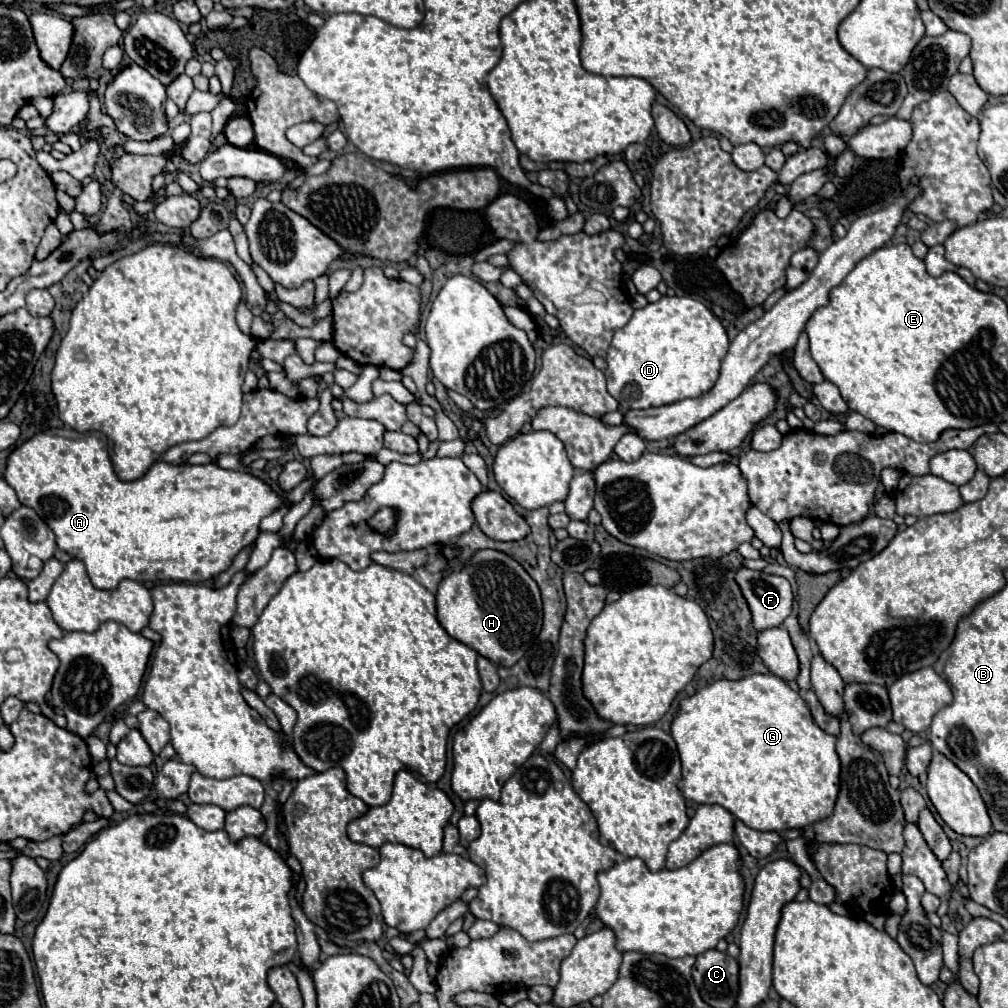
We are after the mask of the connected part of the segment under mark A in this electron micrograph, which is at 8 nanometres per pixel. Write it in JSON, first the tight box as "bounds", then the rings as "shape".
{"bounds":[4,428,282,590],"shape":[[[52,428],[46,432],[38,432],[36,436],[28,438],[24,444],[20,444],[16,450],[12,450],[12,454],[6,460],[6,470],[4,470],[4,480],[16,490],[18,500],[32,508],[56,534],[56,544],[60,550],[68,552],[70,556],[78,558],[84,562],[86,572],[92,580],[92,584],[100,590],[114,590],[124,578],[136,580],[136,582],[208,582],[210,578],[218,576],[220,572],[224,572],[230,564],[232,558],[248,544],[252,544],[260,530],[260,520],[268,514],[272,514],[280,504],[282,498],[278,498],[268,484],[264,484],[262,480],[254,478],[252,474],[246,474],[242,470],[224,470],[216,464],[208,464],[208,466],[174,466],[174,464],[166,464],[162,460],[154,462],[152,468],[138,480],[134,482],[122,482],[112,468],[110,456],[108,456],[108,438],[102,432],[76,432],[72,428]]]}

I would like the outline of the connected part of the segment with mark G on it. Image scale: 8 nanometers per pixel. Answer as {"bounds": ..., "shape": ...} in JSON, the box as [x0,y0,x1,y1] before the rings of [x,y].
{"bounds":[670,674,840,832],"shape":[[[750,674],[740,680],[720,678],[696,694],[682,698],[670,724],[670,734],[676,740],[682,762],[678,788],[684,798],[696,804],[720,804],[746,826],[762,832],[806,828],[832,814],[840,786],[836,736],[828,736],[816,728],[800,694],[774,674]]]}

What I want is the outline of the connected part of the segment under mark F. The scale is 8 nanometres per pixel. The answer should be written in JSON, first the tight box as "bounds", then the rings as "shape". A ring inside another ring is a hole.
{"bounds":[736,568,792,632],"shape":[[[742,568],[736,574],[744,598],[752,612],[752,624],[758,632],[780,626],[792,612],[792,588],[790,582],[766,572]]]}

